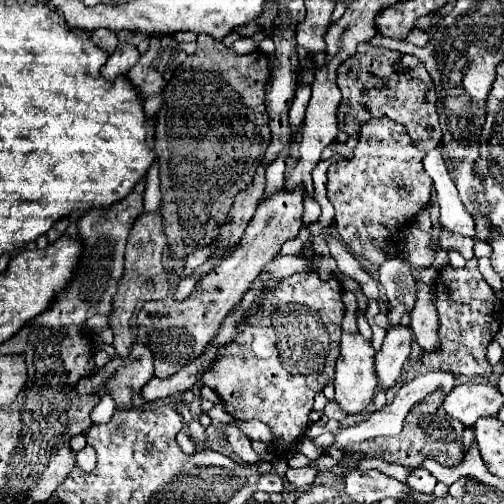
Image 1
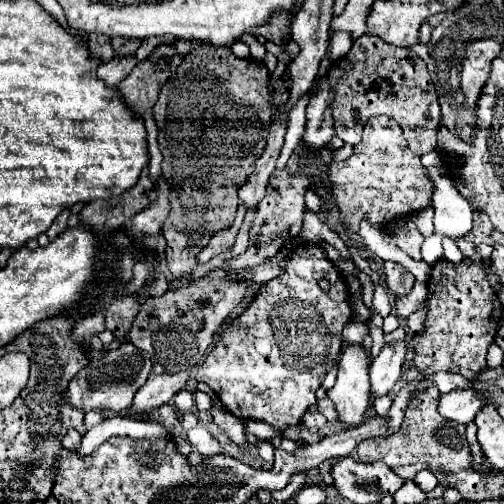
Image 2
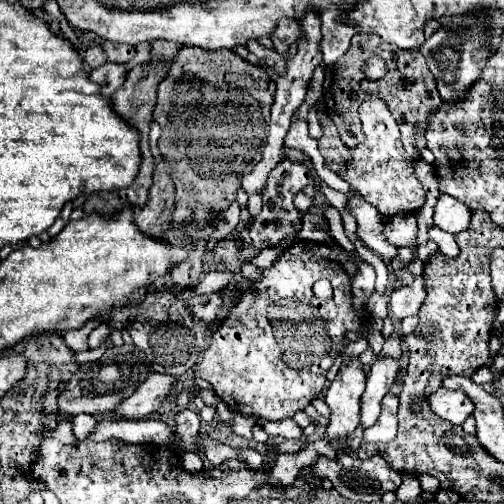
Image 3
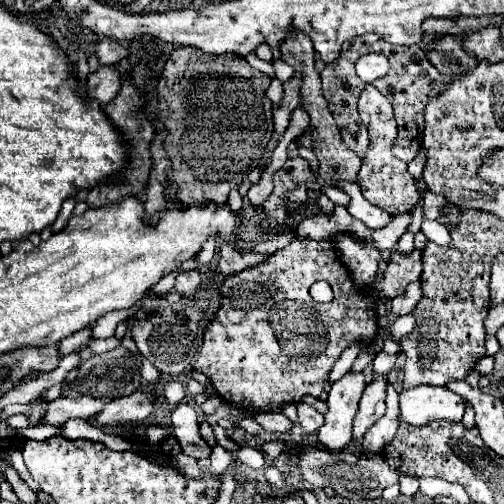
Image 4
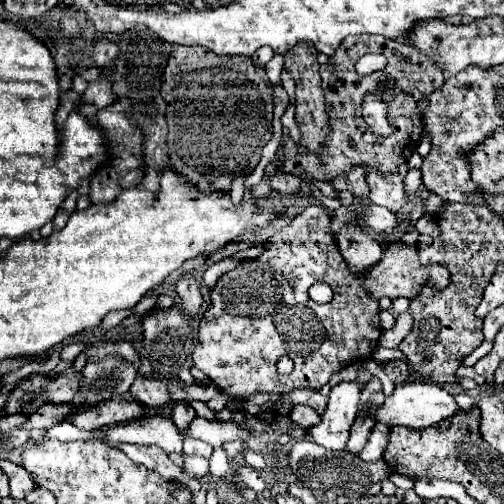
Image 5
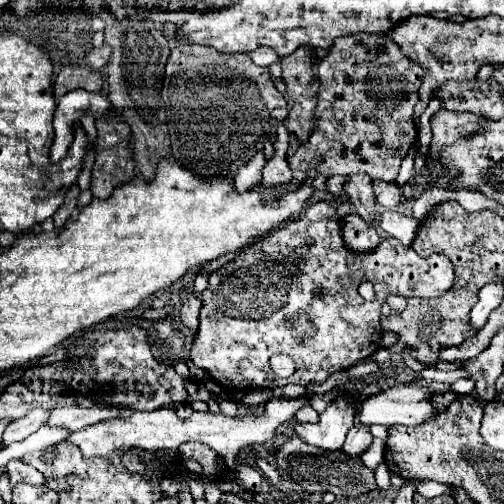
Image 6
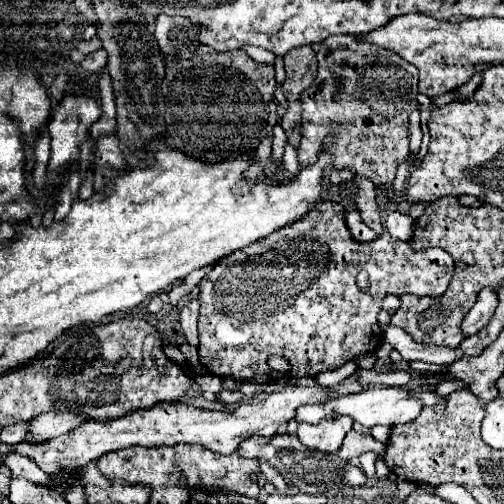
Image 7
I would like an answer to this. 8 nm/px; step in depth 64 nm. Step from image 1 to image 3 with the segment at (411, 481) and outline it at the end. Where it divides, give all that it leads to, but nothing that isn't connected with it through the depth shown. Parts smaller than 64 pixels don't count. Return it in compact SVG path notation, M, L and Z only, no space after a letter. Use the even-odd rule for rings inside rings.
M418 476L420 484L422 484L422 490L428 492L428 494L436 494L440 490L440 480L436 480L434 476Z

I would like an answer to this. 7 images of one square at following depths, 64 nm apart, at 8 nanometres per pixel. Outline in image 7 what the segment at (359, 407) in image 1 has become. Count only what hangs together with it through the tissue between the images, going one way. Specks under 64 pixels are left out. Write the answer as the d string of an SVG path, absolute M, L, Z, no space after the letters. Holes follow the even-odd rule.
M338 416L336 420L324 420L324 424L318 426L308 426L300 422L296 436L306 448L332 454L340 450L342 440L350 430L352 430L352 420L348 420L348 416Z

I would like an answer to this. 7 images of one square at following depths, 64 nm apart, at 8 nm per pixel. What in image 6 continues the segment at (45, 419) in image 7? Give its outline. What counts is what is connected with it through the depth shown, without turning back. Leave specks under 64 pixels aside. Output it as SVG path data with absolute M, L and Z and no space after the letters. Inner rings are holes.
M64 398L62 404L58 404L54 410L50 410L50 418L44 426L48 428L60 428L60 430L80 430L88 424L96 424L100 420L108 420L118 416L120 412L116 408L96 408L96 406L84 406L76 400Z

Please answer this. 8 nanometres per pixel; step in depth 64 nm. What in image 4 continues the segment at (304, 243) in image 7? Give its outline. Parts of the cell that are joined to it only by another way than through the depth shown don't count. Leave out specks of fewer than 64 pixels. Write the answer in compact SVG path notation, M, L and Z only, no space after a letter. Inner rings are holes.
M294 234L294 238L284 248L270 254L264 262L244 268L242 272L228 276L220 284L220 308L216 310L212 322L204 328L202 346L192 368L206 374L214 390L224 400L244 408L278 410L284 402L298 404L304 394L320 396L328 382L328 374L340 354L352 344L370 346L376 340L378 322L374 306L380 300L380 294L400 296L406 292L408 284L418 282L422 276L422 260L418 250L412 250L410 254L394 250L386 264L386 272L382 276L376 276L372 288L362 292L354 288L354 282L350 280L330 240L312 240ZM316 280L326 280L332 286L334 300L330 304L312 302L308 288Z

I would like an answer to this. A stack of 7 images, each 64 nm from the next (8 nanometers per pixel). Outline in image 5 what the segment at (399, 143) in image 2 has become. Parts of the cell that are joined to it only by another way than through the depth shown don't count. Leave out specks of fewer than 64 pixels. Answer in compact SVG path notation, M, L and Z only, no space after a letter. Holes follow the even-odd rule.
M368 94L364 98L364 104L362 104L362 112L364 112L364 120L368 122L368 126L378 132L378 134L388 134L392 132L390 130L390 124L386 120L386 112L388 112L388 104L384 104L384 100L380 96L374 96L374 94ZM402 164L392 176L366 168L366 178L368 178L368 184L370 184L368 200L378 204L378 206L384 206L392 212L400 212L402 208L406 208L408 206L408 198L404 194L406 172L408 172L406 164Z

